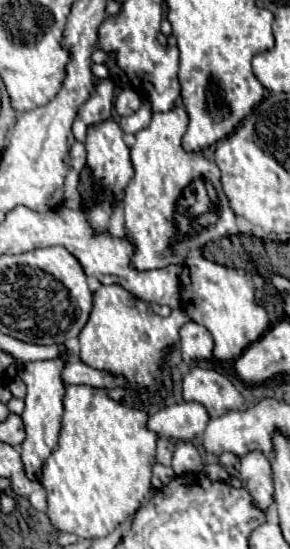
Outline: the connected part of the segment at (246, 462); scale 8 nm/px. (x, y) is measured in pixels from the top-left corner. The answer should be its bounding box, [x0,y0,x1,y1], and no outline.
[239,451,273,511]

